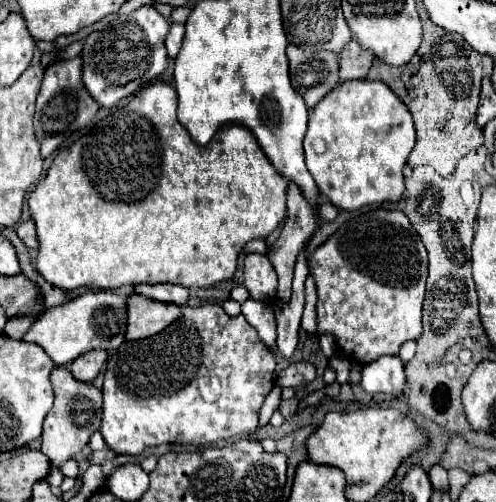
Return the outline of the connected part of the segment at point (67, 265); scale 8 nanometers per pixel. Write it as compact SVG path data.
M157 81L145 89L141 89L133 99L123 107L105 117L103 121L95 123L95 127L77 139L73 145L61 149L61 153L55 157L51 167L47 169L47 175L37 183L35 191L29 197L29 211L31 219L35 221L37 227L37 241L39 241L39 251L35 259L35 267L47 283L61 287L65 291L73 291L79 287L95 287L95 289L117 289L123 285L155 285L155 283L175 283L183 285L189 289L199 289L199 287L211 287L219 281L227 281L233 277L237 269L237 255L245 247L245 243L253 239L265 239L271 235L287 215L285 207L285 195L287 195L287 179L271 165L263 149L259 147L255 135L237 123L223 125L215 137L203 147L191 141L187 129L177 121L177 93L175 87L163 81Z

